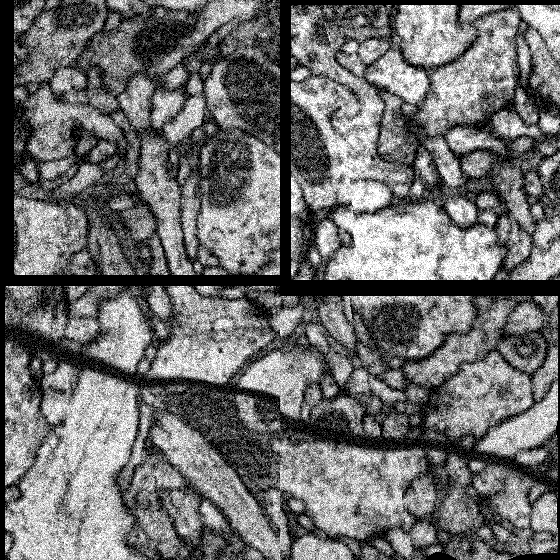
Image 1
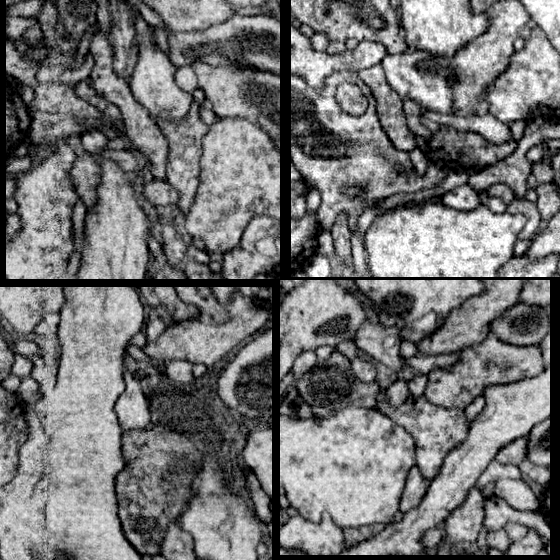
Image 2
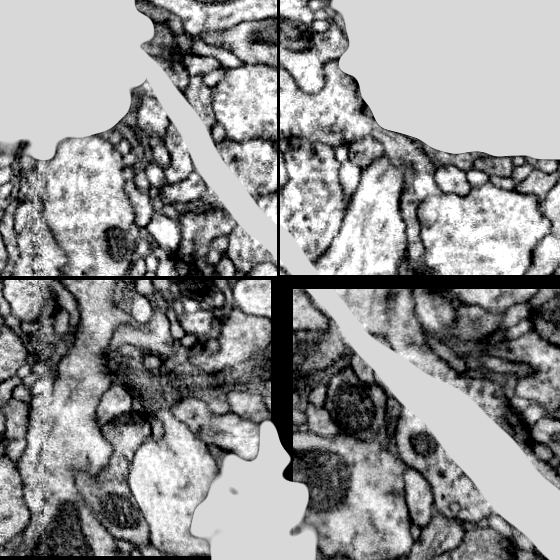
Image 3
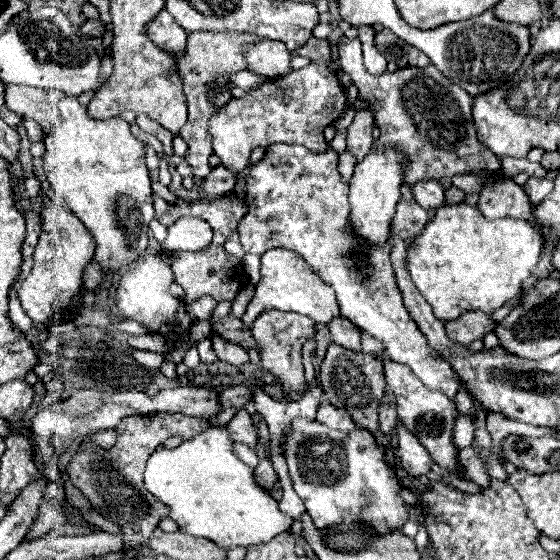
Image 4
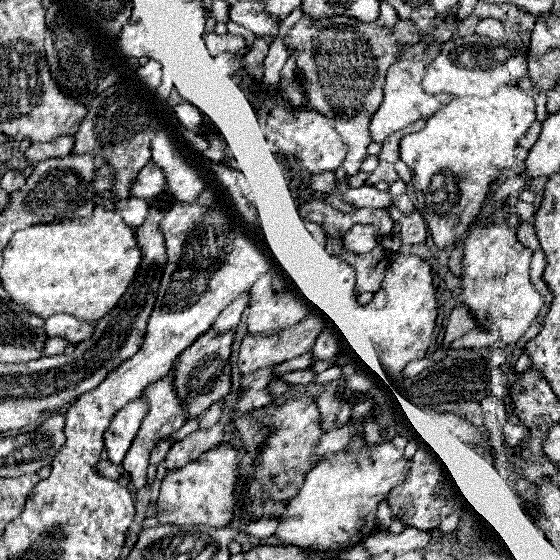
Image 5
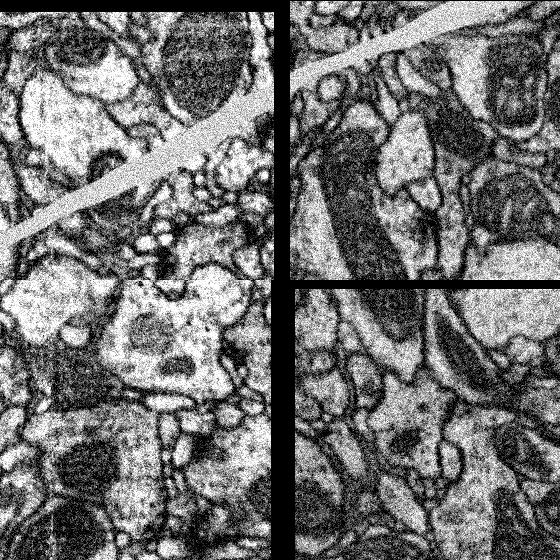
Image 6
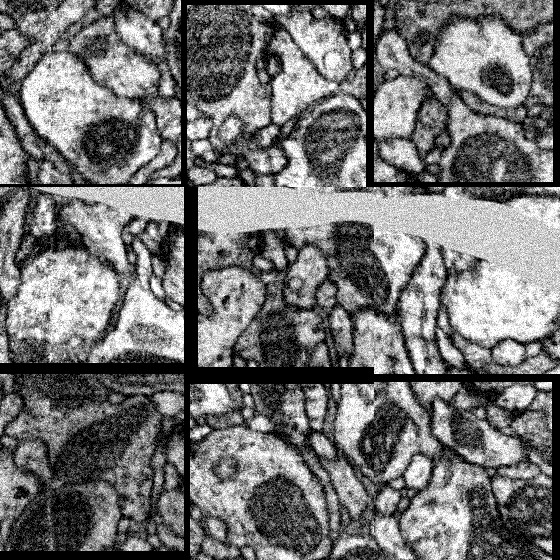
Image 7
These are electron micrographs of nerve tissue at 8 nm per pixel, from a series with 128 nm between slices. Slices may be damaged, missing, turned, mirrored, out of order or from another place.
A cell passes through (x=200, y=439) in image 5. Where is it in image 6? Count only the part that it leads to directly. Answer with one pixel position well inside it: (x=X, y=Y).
(x=398, y=500)

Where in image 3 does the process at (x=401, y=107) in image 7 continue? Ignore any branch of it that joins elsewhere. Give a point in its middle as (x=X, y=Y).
(x=361, y=268)

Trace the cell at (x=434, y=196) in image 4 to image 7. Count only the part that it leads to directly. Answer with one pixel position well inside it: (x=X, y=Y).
(x=401, y=153)

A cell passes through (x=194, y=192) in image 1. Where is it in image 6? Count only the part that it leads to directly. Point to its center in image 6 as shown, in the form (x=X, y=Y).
(x=198, y=62)

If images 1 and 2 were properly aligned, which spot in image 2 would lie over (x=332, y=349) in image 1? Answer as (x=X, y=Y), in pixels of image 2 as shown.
(x=324, y=305)

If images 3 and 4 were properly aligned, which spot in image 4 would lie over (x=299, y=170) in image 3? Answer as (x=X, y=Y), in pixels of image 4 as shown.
(x=289, y=185)

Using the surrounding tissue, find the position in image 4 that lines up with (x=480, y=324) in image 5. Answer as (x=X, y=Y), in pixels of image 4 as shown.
(x=69, y=316)

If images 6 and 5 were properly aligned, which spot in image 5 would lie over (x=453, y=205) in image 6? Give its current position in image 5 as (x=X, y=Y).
(x=125, y=187)

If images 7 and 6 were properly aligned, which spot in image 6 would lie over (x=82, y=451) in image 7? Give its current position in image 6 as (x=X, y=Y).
(x=84, y=456)

